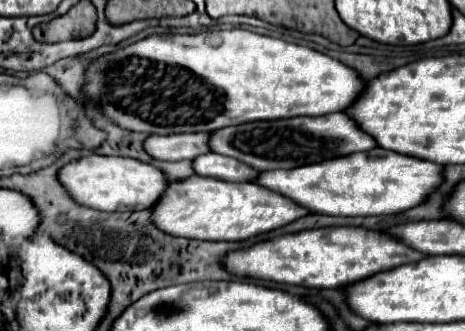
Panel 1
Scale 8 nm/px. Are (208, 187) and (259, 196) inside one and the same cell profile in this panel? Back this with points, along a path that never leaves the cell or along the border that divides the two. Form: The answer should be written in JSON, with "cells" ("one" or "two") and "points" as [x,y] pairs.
{"cells":"one","points":[[254,192]]}

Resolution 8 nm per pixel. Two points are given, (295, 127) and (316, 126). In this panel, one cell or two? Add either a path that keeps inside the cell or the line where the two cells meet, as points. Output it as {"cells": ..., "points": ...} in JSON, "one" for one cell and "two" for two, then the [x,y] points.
{"cells":"one","points":[[305,125]]}

